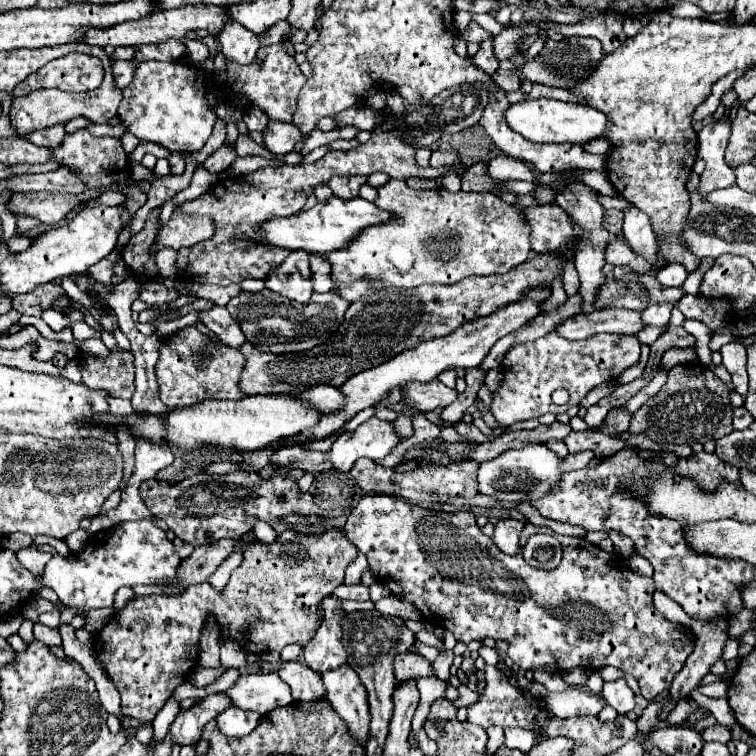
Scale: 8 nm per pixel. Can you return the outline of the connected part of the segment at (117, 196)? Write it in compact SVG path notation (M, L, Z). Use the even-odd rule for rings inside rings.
M107 191L99 199L93 199L93 203L89 203L89 205L91 207L93 205L117 205L117 203L123 203L125 199L127 199L127 195L121 191Z

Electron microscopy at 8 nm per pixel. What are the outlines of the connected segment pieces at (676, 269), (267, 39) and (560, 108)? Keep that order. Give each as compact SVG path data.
M669 263L665 269L657 273L657 281L665 287L681 287L685 279L687 279L687 271L685 267L681 267L681 263Z
M283 19L279 23L275 23L273 27L269 27L267 31L263 31L259 35L259 43L261 45L275 45L275 43L283 43L291 33L291 25Z
M527 99L511 105L505 111L505 119L513 131L523 135L535 143L575 143L585 145L607 131L607 117L603 111L583 105L583 103L567 103L557 99Z

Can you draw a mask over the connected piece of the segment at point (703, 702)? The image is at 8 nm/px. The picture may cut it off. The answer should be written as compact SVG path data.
M694 689L689 693L689 698L695 700L700 707L709 710L717 722L725 727L731 727L737 723L734 713L730 708L727 699L719 698L709 698L700 692L697 689Z

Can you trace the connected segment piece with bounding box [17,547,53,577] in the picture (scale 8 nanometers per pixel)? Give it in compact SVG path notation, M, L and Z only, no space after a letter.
M21 549L17 553L17 559L23 567L27 567L35 577L39 577L43 573L43 567L45 563L51 559L51 551L41 551L41 549Z

